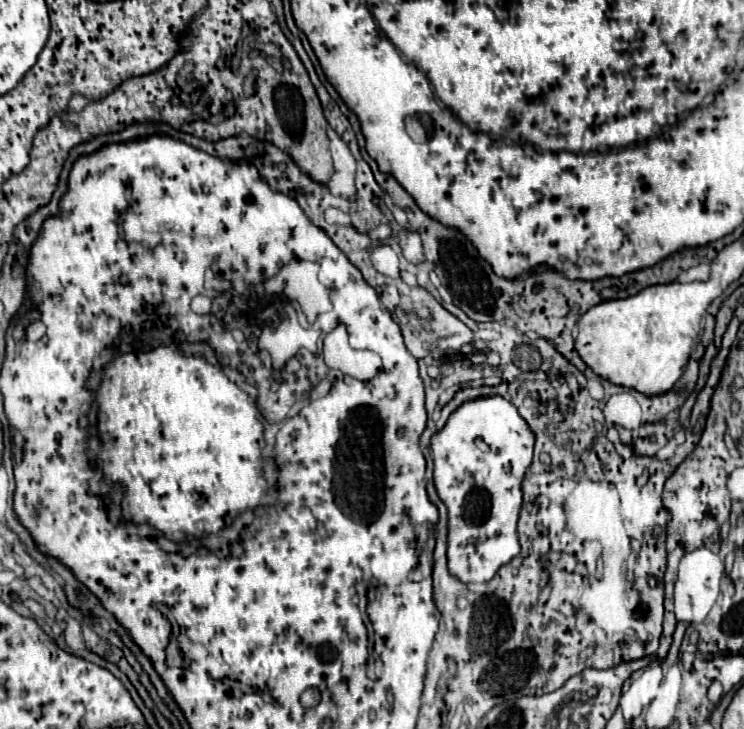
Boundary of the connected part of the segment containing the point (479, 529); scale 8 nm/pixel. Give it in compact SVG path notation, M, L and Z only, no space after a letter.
M480 397L462 403L446 421L446 425L432 435L432 459L434 459L434 485L448 507L448 569L464 583L490 581L496 571L520 553L518 543L518 513L522 505L520 483L526 469L532 463L534 433L524 423L518 409L504 397Z

